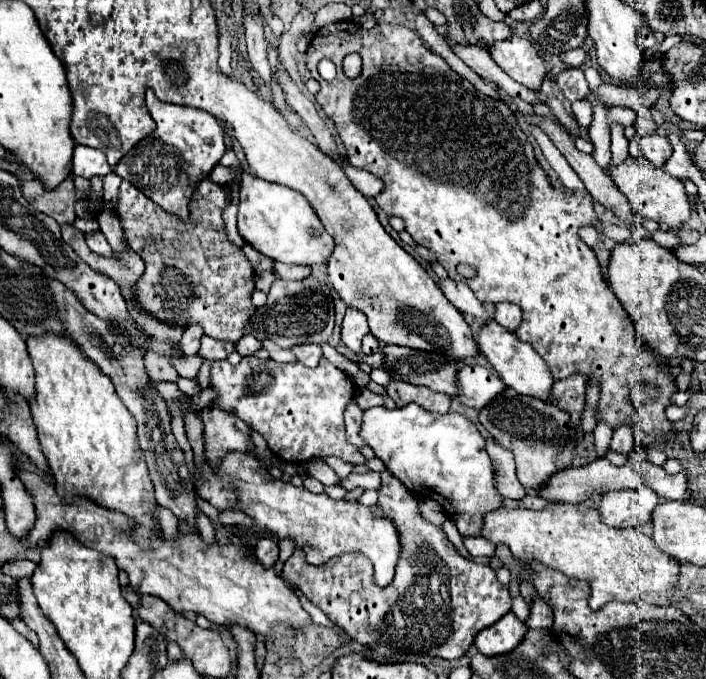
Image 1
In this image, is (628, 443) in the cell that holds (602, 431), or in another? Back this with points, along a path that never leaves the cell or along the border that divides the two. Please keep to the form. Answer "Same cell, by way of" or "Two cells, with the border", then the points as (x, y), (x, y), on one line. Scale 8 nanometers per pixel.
Two cells, with the border (609, 448), (613, 437), (613, 428)

